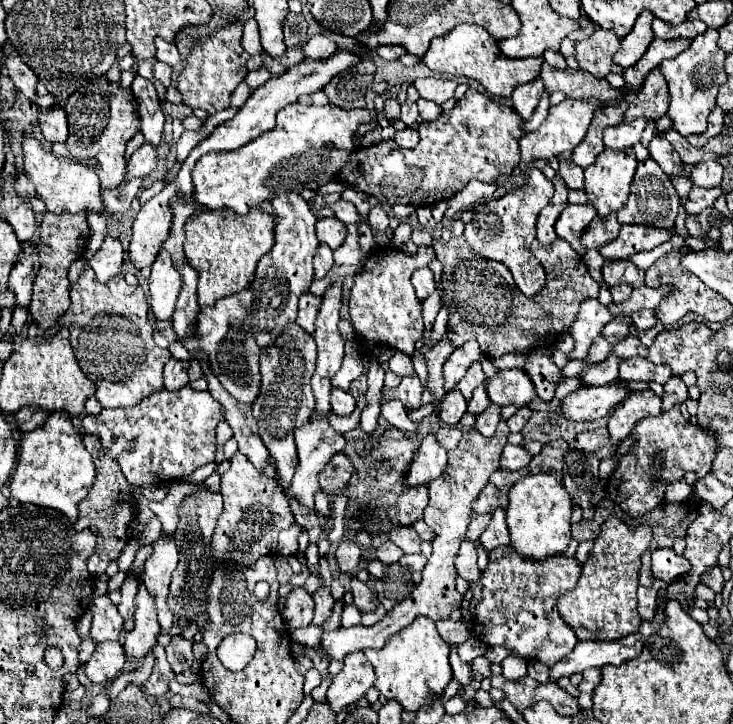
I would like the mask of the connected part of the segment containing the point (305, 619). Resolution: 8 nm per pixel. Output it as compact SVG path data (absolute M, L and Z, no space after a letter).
M293 588L287 594L285 600L285 612L283 612L283 620L287 624L287 628L295 630L295 628L303 628L309 626L313 620L313 598L305 588Z

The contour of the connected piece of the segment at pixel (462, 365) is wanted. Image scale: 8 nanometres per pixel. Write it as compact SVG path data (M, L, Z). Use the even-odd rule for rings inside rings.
M469 340L463 346L459 346L443 364L443 378L445 378L445 390L451 390L459 384L459 380L465 376L469 366L475 360L481 360L485 354L479 348L477 340Z

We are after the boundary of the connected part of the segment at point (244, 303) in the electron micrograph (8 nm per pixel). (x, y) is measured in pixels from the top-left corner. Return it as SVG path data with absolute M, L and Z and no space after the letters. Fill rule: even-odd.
M297 192L273 194L269 202L275 208L275 244L257 262L251 288L219 300L211 308L201 308L197 316L197 338L183 342L191 356L193 350L205 350L223 388L245 404L253 404L259 392L259 348L271 344L279 336L279 330L295 320L297 300L313 282L313 256L319 246L315 236L317 218Z

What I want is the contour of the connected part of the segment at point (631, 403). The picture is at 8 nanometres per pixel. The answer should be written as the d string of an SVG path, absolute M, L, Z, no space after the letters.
M651 390L629 392L629 396L621 404L617 404L609 416L607 428L613 444L625 440L637 420L645 416L655 416L659 412L661 412L661 398L655 396Z

